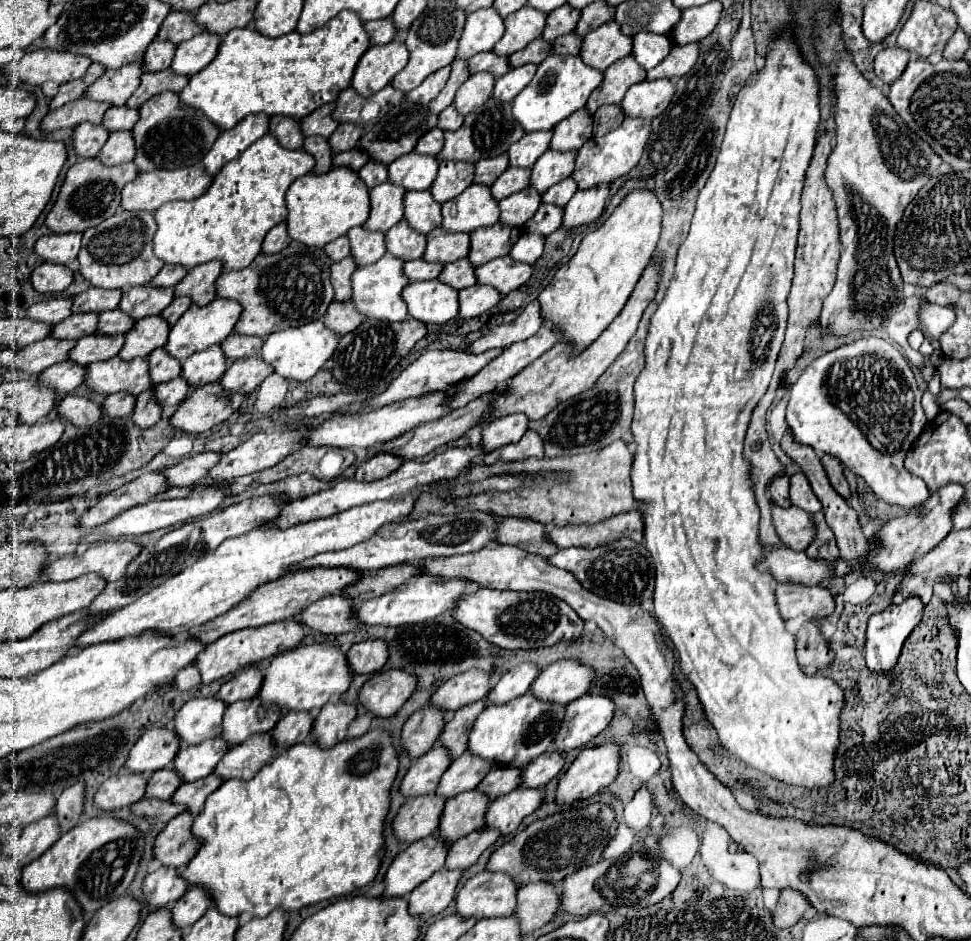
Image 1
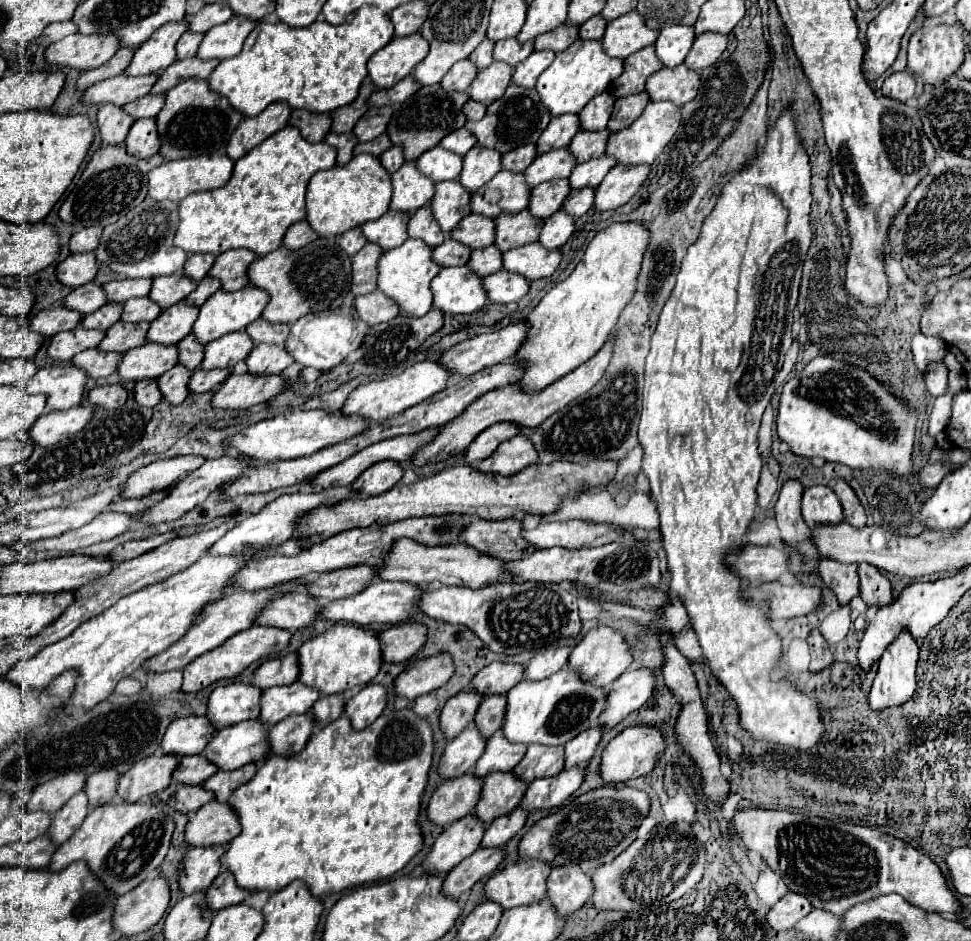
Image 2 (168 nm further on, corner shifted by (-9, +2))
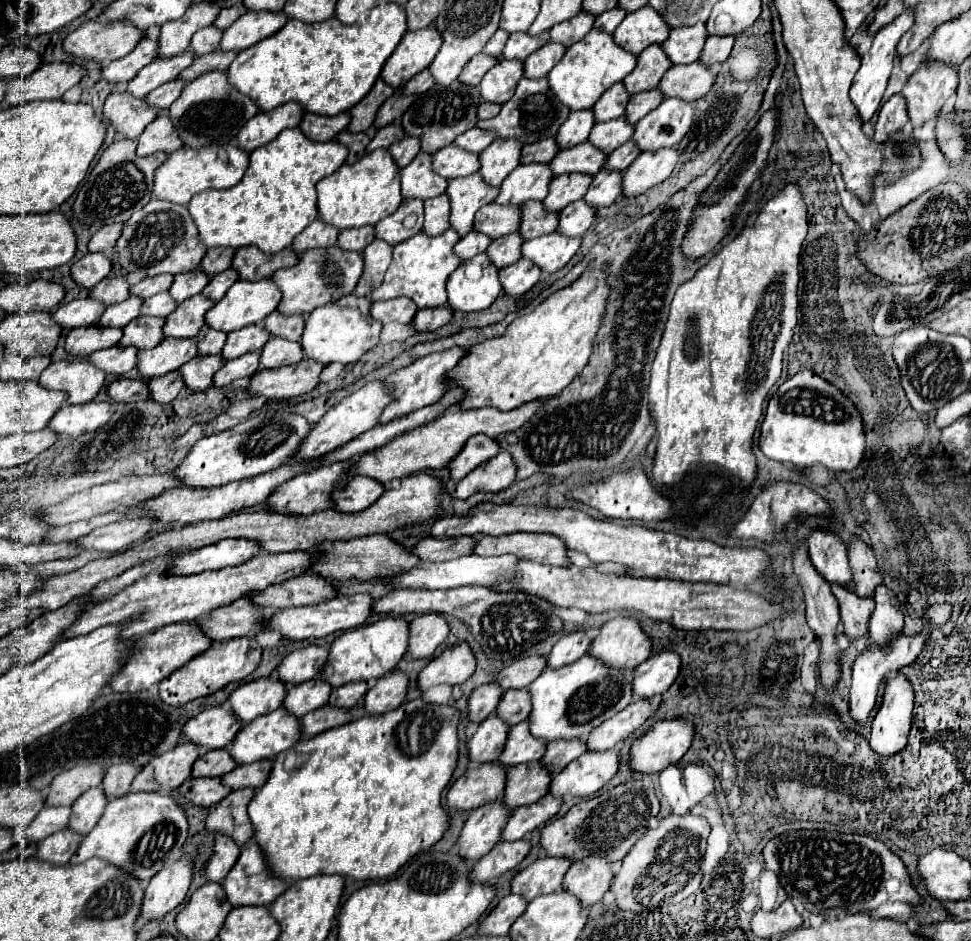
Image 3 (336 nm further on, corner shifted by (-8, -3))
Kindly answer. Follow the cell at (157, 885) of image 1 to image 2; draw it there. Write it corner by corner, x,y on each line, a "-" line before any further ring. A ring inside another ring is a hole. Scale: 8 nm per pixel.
204,846
204,848
192,848
184,862
180,872
180,888
184,894
192,894
198,890
206,890
214,878
220,874
220,856
226,852
224,846

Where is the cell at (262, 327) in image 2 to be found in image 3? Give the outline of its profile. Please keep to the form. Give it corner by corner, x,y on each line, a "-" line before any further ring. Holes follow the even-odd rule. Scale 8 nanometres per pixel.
273,311
267,319
265,319
265,329
273,335
273,337
283,337
287,341
299,341
303,327
305,327
305,317
303,315
291,315
285,317
277,311

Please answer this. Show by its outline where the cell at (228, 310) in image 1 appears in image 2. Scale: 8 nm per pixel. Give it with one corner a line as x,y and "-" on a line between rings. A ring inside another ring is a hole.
244,286
242,290
236,290
236,292
226,292
226,290
218,290
216,294
212,294
204,306
200,308
200,314
198,314
198,320
192,328
194,336
198,338
198,342
212,342
228,332
238,332
238,330
244,330
250,322
254,322
256,318
260,318
262,310
266,308
268,304
268,292
264,292
262,288
258,286

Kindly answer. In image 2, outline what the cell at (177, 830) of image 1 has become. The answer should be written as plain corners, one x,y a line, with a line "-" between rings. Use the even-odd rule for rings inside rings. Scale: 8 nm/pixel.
208,802
200,808
186,826
186,842
190,846
224,846
240,834
238,814
230,804

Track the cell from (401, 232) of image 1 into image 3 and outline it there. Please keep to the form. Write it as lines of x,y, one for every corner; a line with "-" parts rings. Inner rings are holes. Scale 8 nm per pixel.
441,195
425,201
425,223
423,233
429,237
437,237
449,229
449,197

